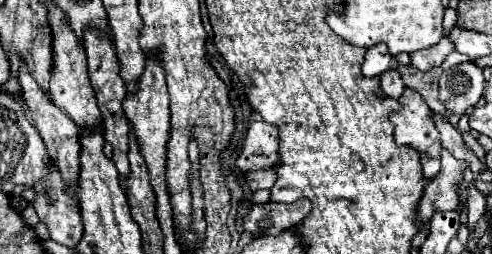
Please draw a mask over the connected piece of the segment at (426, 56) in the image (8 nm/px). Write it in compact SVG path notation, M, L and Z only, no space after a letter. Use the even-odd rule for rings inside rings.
M443 37L437 45L411 53L411 65L415 65L421 71L429 71L431 67L441 65L449 53L451 53L451 43L449 39Z

